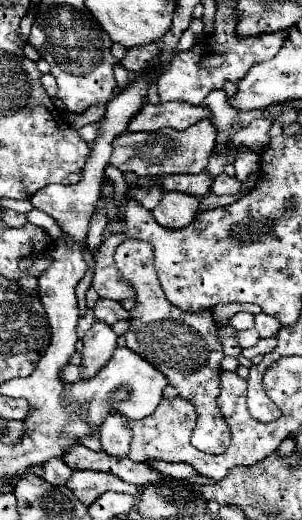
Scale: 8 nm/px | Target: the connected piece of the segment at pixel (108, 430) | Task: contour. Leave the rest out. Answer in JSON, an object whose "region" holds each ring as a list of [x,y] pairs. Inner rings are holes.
{"region":[[[120,414],[108,418],[108,422],[104,422],[104,428],[100,428],[100,442],[102,442],[102,450],[108,456],[126,458],[132,444],[132,430],[128,422],[124,422]]]}

